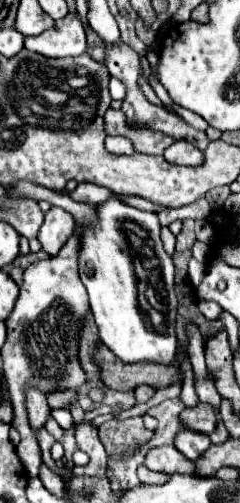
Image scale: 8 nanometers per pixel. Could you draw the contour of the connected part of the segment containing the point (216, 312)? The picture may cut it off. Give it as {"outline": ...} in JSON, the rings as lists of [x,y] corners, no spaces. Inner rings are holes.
{"outline":[[[198,300],[198,310],[208,318],[208,320],[218,320],[222,308],[216,304],[216,302],[204,302],[204,300]]]}

